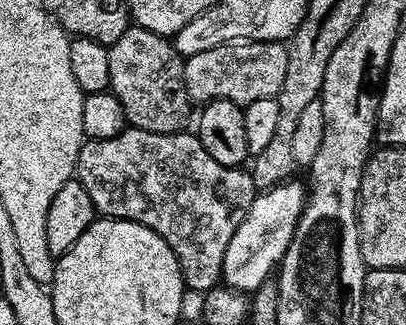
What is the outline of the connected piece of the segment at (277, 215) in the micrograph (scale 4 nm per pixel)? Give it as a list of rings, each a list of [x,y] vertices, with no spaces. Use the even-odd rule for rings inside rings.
[[[283,182],[277,187],[259,195],[254,205],[250,207],[250,212],[244,218],[242,225],[236,230],[232,242],[228,242],[226,257],[222,259],[222,274],[224,284],[227,288],[235,288],[243,294],[254,294],[258,291],[258,284],[262,284],[262,276],[269,272],[270,264],[277,261],[281,264],[293,246],[294,236],[297,234],[298,222],[302,219],[308,208],[308,192],[305,187],[298,184]]]

